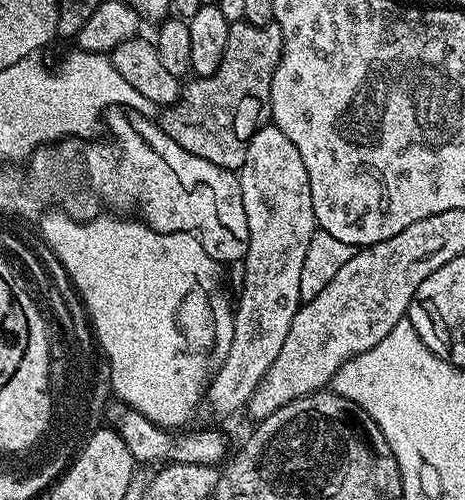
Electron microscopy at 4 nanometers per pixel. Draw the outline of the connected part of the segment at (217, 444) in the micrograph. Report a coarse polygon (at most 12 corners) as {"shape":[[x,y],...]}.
{"shape":[[112,404],[105,417],[136,463],[218,466],[226,439],[163,429]]}

